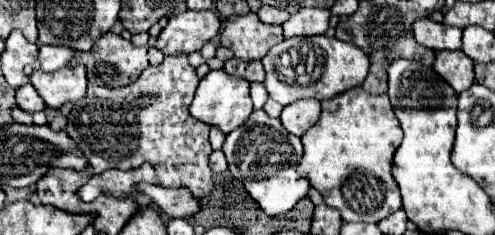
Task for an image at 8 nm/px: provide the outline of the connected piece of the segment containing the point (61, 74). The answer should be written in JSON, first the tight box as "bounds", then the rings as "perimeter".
{"bounds":[30,64,86,108],"perimeter":[[[82,64],[60,68],[56,72],[34,70],[30,82],[50,108],[60,108],[66,102],[76,102],[86,94],[86,70]]]}

